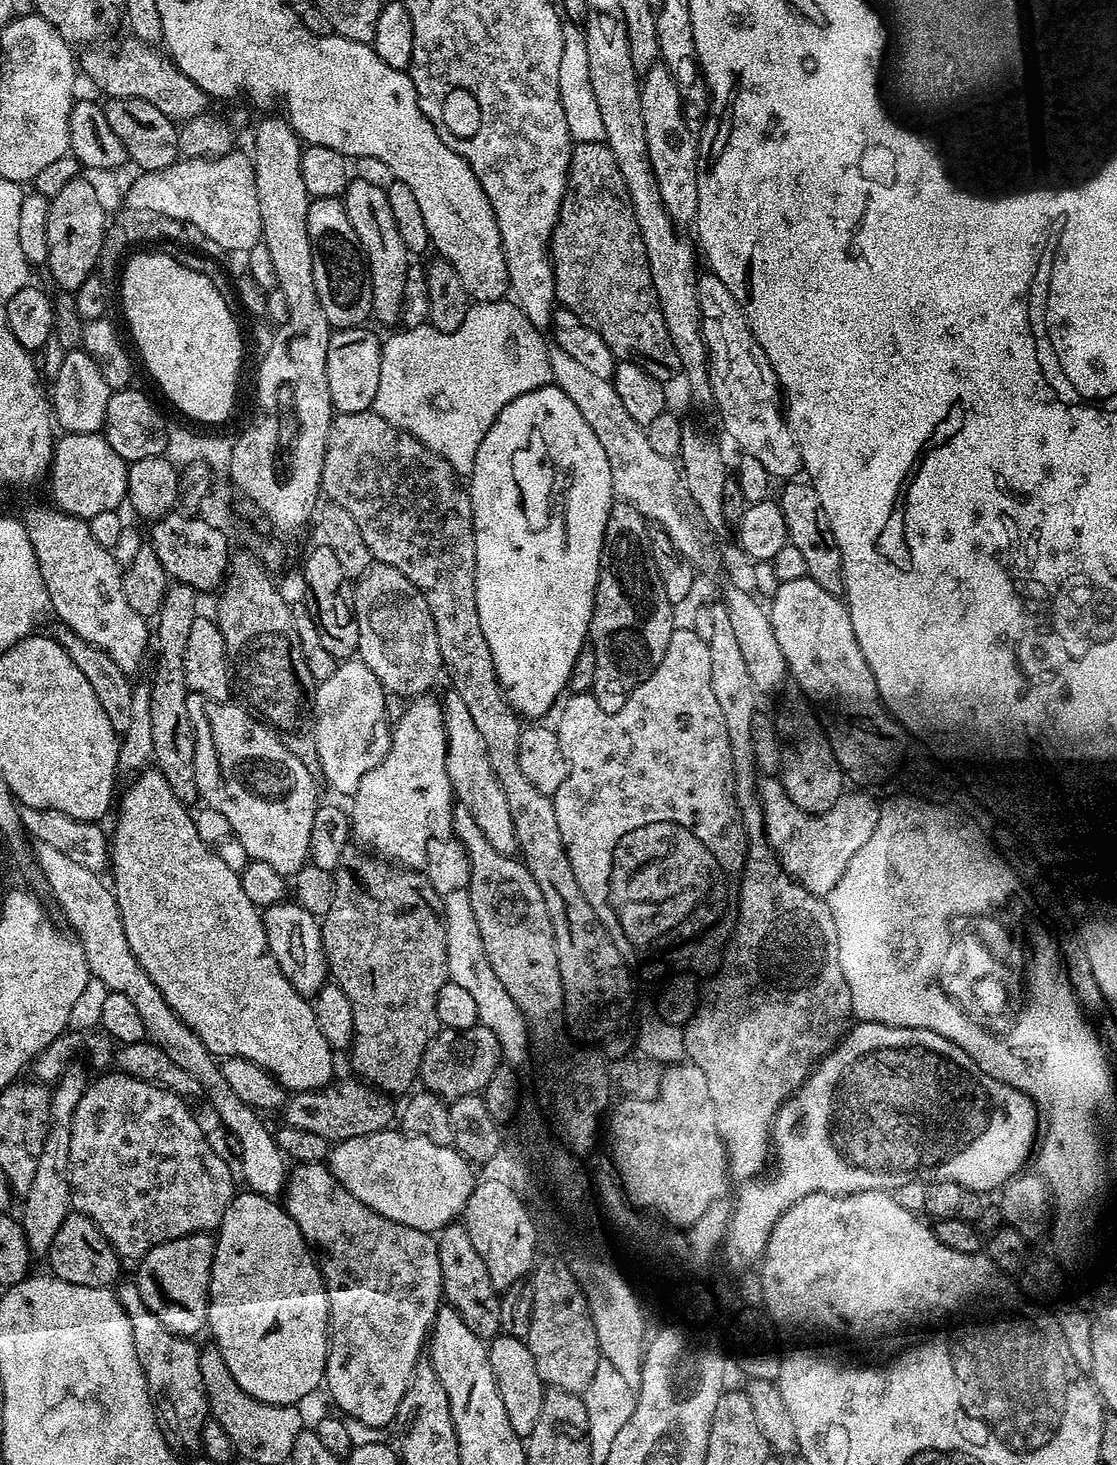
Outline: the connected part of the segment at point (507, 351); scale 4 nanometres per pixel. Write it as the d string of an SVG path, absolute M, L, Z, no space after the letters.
M511 300L476 302L469 307L462 326L453 332L439 332L431 326L396 330L380 346L382 374L378 374L378 394L372 408L386 422L409 432L453 468L457 477L472 475L474 458L482 438L501 410L516 396L543 388L551 381L549 345L544 344L541 329L528 321L526 314Z

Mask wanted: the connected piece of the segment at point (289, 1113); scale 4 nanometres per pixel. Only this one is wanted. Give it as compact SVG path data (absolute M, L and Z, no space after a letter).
M351 1079L342 1082L338 1080L314 1091L295 1093L283 1107L285 1123L291 1128L318 1134L332 1142L385 1131L396 1116L396 1109L389 1101L391 1099L369 1088L363 1081Z

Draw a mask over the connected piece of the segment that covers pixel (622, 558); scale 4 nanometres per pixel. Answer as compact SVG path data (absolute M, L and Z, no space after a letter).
M616 502L608 511L587 639L594 650L594 682L590 695L607 712L621 708L632 689L662 662L674 627L673 605L660 589L652 557L646 551L648 526L646 517L629 504Z

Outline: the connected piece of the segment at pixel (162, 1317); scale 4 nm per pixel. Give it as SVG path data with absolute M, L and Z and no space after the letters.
M195 1232L189 1236L174 1238L154 1246L139 1261L140 1269L134 1276L134 1282L138 1286L142 1302L146 1302L146 1306L154 1314L154 1318L158 1318L158 1322L162 1322L162 1326L166 1326L166 1330L189 1338L199 1337L199 1332L205 1331L208 1322L208 1287L212 1277L212 1259L215 1249L215 1239L209 1233Z

